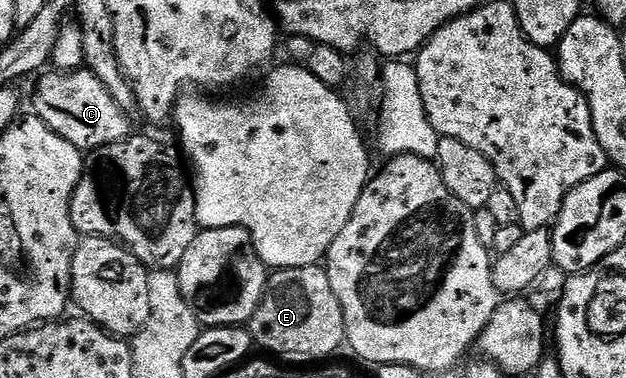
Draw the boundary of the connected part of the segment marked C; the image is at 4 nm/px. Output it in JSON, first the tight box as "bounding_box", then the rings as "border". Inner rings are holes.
{"bounding_box":[34,68,132,152],"border":[[[80,68],[50,73],[44,73],[35,86],[34,113],[49,124],[57,136],[69,140],[69,144],[84,152],[95,152],[100,146],[117,144],[129,137],[132,119],[119,107],[117,100],[109,96],[109,88],[97,80],[92,70]]]}

